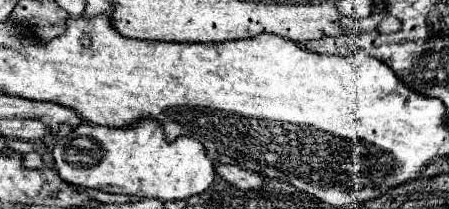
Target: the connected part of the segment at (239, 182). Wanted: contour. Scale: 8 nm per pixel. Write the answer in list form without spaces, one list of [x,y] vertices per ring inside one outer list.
[[[223,164],[223,166],[217,166],[215,170],[217,170],[219,178],[227,180],[229,184],[233,184],[235,188],[241,188],[241,190],[257,190],[257,188],[265,186],[265,178],[261,178],[255,172],[247,172],[243,168],[239,168],[237,164],[235,166]]]

